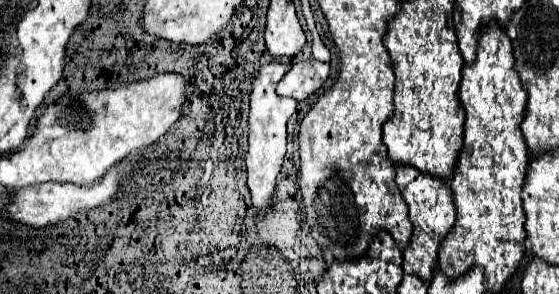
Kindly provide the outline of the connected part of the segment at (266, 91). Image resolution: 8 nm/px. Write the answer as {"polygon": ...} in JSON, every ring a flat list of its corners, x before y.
{"polygon":[[279,62,265,64,253,82,253,90,251,90,251,98,249,98,249,104,251,104,251,110,249,110,249,148,245,154,245,164,247,164,247,172,249,172,247,186,251,190,251,202,253,202,253,208,257,208,257,210,265,210,271,206,271,200,275,194,275,178,281,170,285,146,287,146,287,120,297,110,293,98,281,98,275,92,279,80,283,78,283,74,287,70,289,70,289,66,279,64]]}

